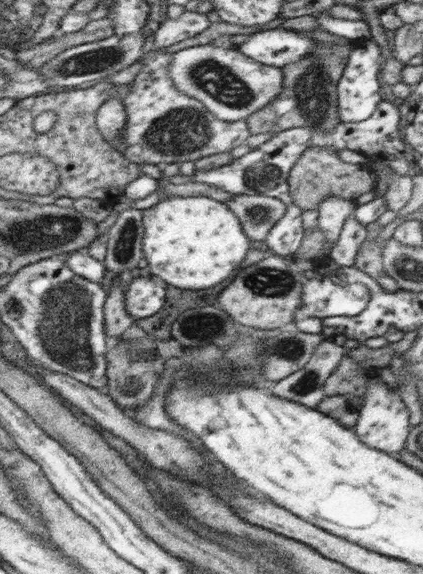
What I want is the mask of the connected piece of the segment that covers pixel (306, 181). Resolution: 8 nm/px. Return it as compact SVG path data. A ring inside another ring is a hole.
M317 146L303 151L288 176L289 195L293 203L303 211L317 209L322 200L330 197L353 201L361 194L375 190L377 182L372 163L347 164L339 159L333 148Z

